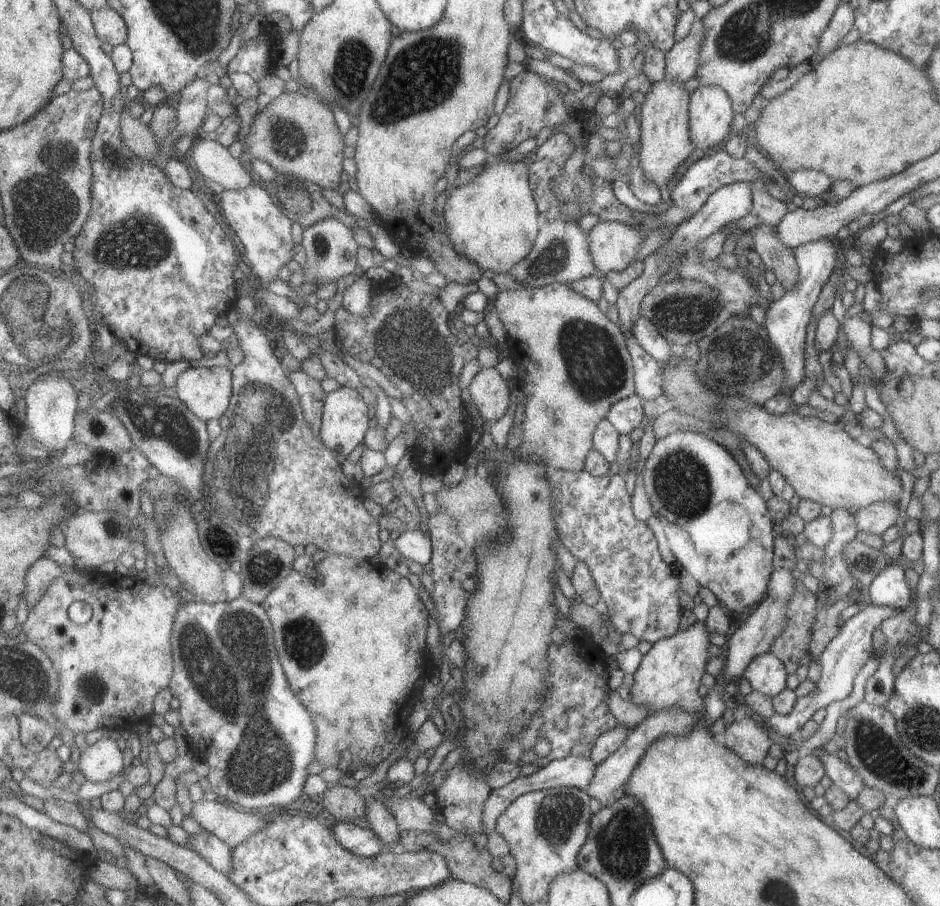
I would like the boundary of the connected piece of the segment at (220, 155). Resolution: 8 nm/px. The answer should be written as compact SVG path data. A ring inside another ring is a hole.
M202 135L196 138L192 160L211 188L240 191L253 184L244 162L233 156L217 139L207 141Z

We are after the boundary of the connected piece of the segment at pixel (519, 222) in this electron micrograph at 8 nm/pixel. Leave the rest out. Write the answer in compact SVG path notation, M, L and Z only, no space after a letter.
M522 158L512 164L509 162L500 162L495 165L486 163L484 171L472 183L463 184L449 193L444 208L449 238L455 250L474 262L482 271L491 270L494 274L511 273L512 268L517 263L521 263L531 252L543 225L544 217L534 197L534 189L530 185L530 168L527 168L525 161L526 159Z

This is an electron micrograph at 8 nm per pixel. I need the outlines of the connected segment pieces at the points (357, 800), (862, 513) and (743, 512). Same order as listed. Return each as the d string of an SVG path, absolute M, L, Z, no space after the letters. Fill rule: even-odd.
M340 784L324 794L324 806L339 822L362 823L366 816L366 800L352 787Z
M888 500L873 502L869 506L858 508L854 513L857 532L866 532L881 536L897 520L897 506Z
M675 431L675 433L657 439L653 443L651 452L644 460L642 483L644 484L653 515L658 518L662 526L670 551L675 557L675 560L681 564L682 568L689 572L696 580L698 586L707 588L707 590L715 596L719 604L729 613L731 613L731 611L733 611L733 614L741 614L741 612L749 613L751 609L755 608L762 601L762 598L766 596L772 573L774 535L771 534L771 527L775 520L772 518L766 501L749 485L747 478L745 478L743 472L741 472L741 468L739 468L737 462L729 455L729 452L702 434L690 431Z

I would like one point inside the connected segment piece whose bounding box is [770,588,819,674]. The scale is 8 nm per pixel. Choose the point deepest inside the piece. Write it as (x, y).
(788, 647)

